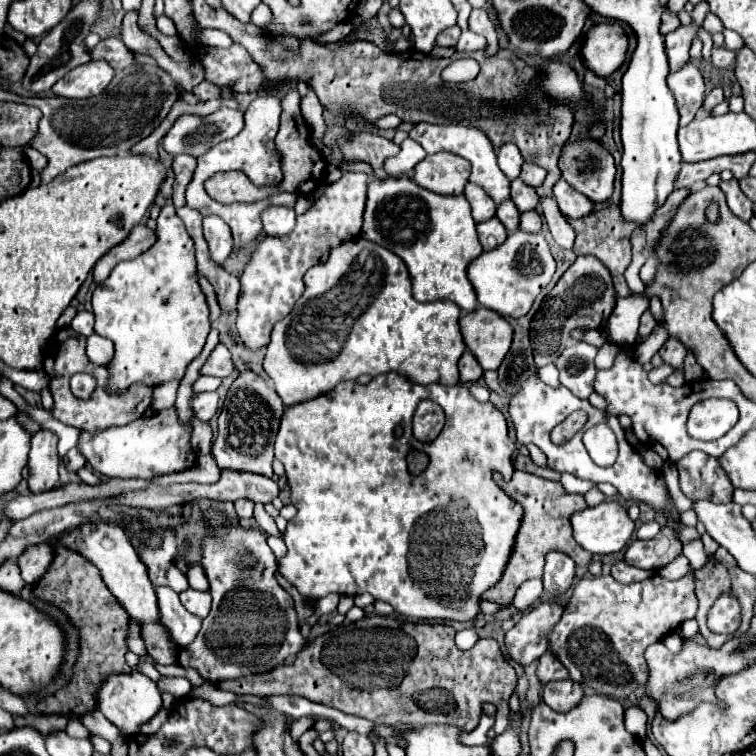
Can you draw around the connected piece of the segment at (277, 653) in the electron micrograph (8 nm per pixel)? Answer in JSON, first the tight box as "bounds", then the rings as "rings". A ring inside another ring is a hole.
{"bounds":[178,508,304,682],"rings":[[[216,508],[204,510],[202,516],[204,516],[204,526],[208,530],[208,536],[202,542],[200,564],[206,572],[208,582],[210,582],[212,610],[202,620],[202,630],[198,632],[194,642],[178,650],[178,664],[182,668],[188,668],[188,666],[196,668],[200,672],[200,676],[208,682],[210,680],[220,682],[220,680],[226,680],[226,678],[238,678],[238,676],[246,676],[246,674],[272,670],[274,666],[284,662],[286,656],[296,656],[304,646],[304,638],[302,638],[300,628],[298,628],[298,614],[296,614],[296,608],[294,608],[294,600],[274,578],[276,556],[272,554],[272,550],[266,544],[268,536],[260,528],[240,526],[238,520],[234,520],[232,516],[228,516],[228,514],[224,514]],[[234,546],[236,546],[236,552],[246,548],[246,550],[258,554],[258,568],[246,570],[246,572],[234,568],[234,564],[230,562],[230,556],[234,554],[234,550],[232,550]]]}

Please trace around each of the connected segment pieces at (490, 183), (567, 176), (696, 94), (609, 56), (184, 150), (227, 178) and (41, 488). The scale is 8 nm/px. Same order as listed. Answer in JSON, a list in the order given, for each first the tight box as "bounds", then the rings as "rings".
[{"bounds":[410,122,510,204],"rings":[[[420,122],[420,124],[416,124],[412,128],[410,138],[414,138],[416,142],[420,142],[422,148],[428,154],[452,152],[456,156],[466,158],[470,162],[470,166],[472,166],[468,180],[474,182],[474,184],[478,184],[480,188],[484,188],[496,204],[500,204],[506,198],[510,198],[510,180],[498,168],[494,146],[488,142],[488,138],[486,138],[486,134],[482,134],[482,130],[472,128],[472,126],[454,126],[454,124],[450,124],[450,126],[434,126],[434,124],[428,124],[428,122]]]},{"bounds":[560,140,616,204],"rings":[[[578,140],[572,144],[564,144],[562,154],[560,154],[560,172],[562,178],[574,186],[578,192],[594,200],[596,204],[606,202],[612,196],[614,188],[614,176],[616,176],[616,166],[612,154],[596,140]]]},{"bounds":[668,64,706,126],"rings":[[[686,64],[684,68],[668,76],[668,88],[672,90],[678,104],[680,126],[690,124],[704,102],[706,88],[700,70],[694,64]]]},{"bounds":[584,22,628,76],"rings":[[[602,22],[592,26],[584,36],[584,66],[598,76],[610,76],[622,66],[628,52],[628,34],[618,22]]]},{"bounds":[162,108,244,156],"rings":[[[220,108],[208,116],[184,114],[180,116],[170,132],[162,138],[162,148],[172,154],[202,156],[210,146],[234,138],[244,126],[244,112],[232,108]]]},{"bounds":[206,172,272,202],"rings":[[[218,172],[206,182],[206,190],[214,200],[220,202],[254,202],[262,196],[272,194],[272,188],[258,188],[250,182],[246,182],[246,176],[242,172]]]},{"bounds":[28,430,58,494],"rings":[[[40,430],[32,436],[28,458],[28,490],[32,494],[52,490],[58,484],[58,436],[50,430]]]}]

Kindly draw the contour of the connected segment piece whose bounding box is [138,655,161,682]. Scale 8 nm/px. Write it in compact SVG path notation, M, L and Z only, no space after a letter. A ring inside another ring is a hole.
M147 655L147 657L141 657L138 665L138 671L143 673L144 675L148 676L154 682L158 682L161 678L161 675L158 671L154 668L153 665L154 661L152 658Z

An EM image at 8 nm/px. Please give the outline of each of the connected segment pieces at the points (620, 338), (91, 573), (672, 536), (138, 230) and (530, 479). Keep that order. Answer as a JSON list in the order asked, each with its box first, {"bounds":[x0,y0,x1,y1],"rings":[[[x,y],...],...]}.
[{"bounds":[606,292,650,346],"rings":[[[646,292],[632,294],[626,298],[618,298],[614,312],[610,314],[610,320],[606,324],[608,340],[622,346],[632,346],[638,334],[638,320],[642,312],[648,308],[650,298]]]},{"bounds":[32,546,132,714],"rings":[[[54,546],[54,562],[50,564],[48,572],[40,578],[40,582],[34,586],[32,594],[48,602],[56,608],[60,608],[70,622],[76,626],[80,634],[80,656],[74,664],[74,674],[62,690],[56,694],[48,694],[38,702],[38,712],[42,714],[86,714],[92,712],[96,706],[96,690],[100,682],[108,674],[126,674],[132,668],[126,664],[124,654],[126,648],[126,628],[128,628],[128,614],[124,612],[122,604],[108,592],[106,584],[102,582],[102,576],[98,568],[94,568],[88,560],[78,556],[78,552],[72,552],[64,546]]]},{"bounds":[626,526,682,570],"rings":[[[664,526],[652,540],[634,540],[626,550],[626,562],[642,570],[660,570],[682,554],[682,542],[674,528]]]},{"bounds":[94,224,156,282],"rings":[[[136,224],[130,230],[130,236],[118,248],[110,248],[110,252],[106,252],[102,260],[98,260],[98,264],[94,266],[94,280],[104,282],[118,262],[140,256],[142,252],[152,248],[154,242],[156,242],[156,230],[148,228],[146,224]]]},{"bounds":[484,470,592,606],"rings":[[[516,470],[512,480],[508,482],[503,480],[501,474],[494,472],[493,480],[505,492],[508,492],[514,500],[518,500],[524,506],[524,520],[522,520],[520,532],[516,536],[516,548],[514,548],[514,552],[510,556],[510,562],[508,562],[508,566],[504,570],[502,580],[484,594],[484,600],[492,600],[492,602],[498,602],[498,604],[504,604],[504,606],[512,604],[512,598],[514,598],[514,594],[516,594],[516,590],[518,590],[518,586],[522,582],[526,582],[530,578],[542,578],[544,556],[546,556],[548,550],[560,550],[560,552],[568,554],[576,562],[578,568],[584,568],[584,566],[590,564],[592,554],[586,552],[574,540],[572,528],[570,528],[570,516],[574,512],[586,508],[584,496],[580,496],[580,494],[566,494],[560,482],[544,480],[544,478],[538,478],[534,474],[520,472],[520,470]]]}]

